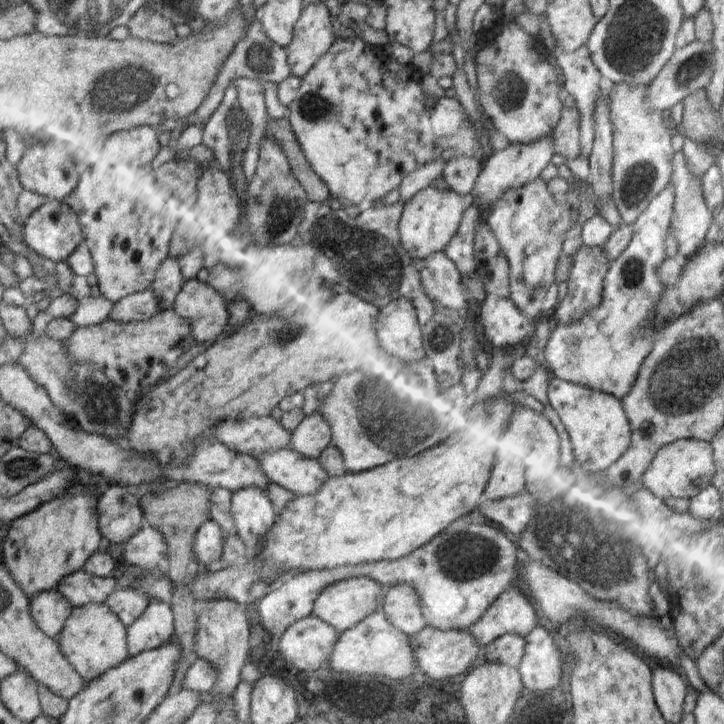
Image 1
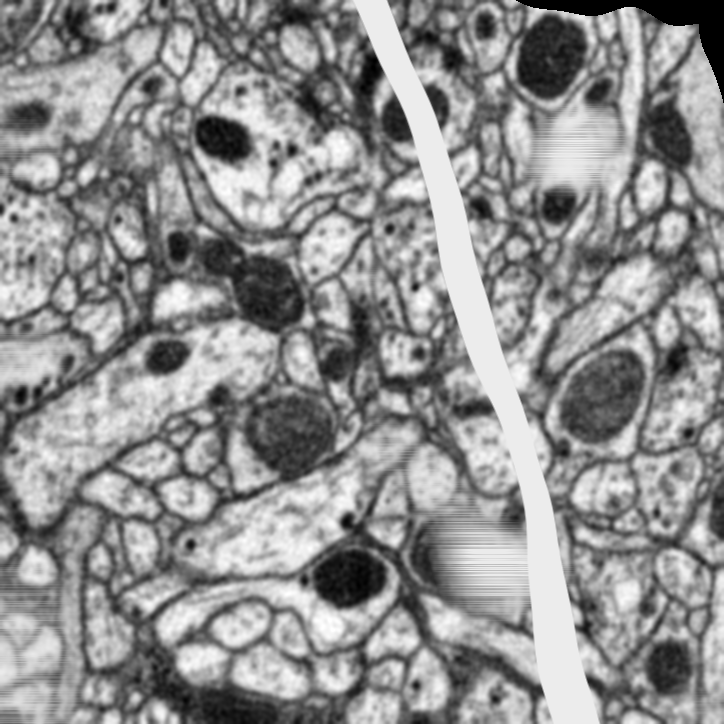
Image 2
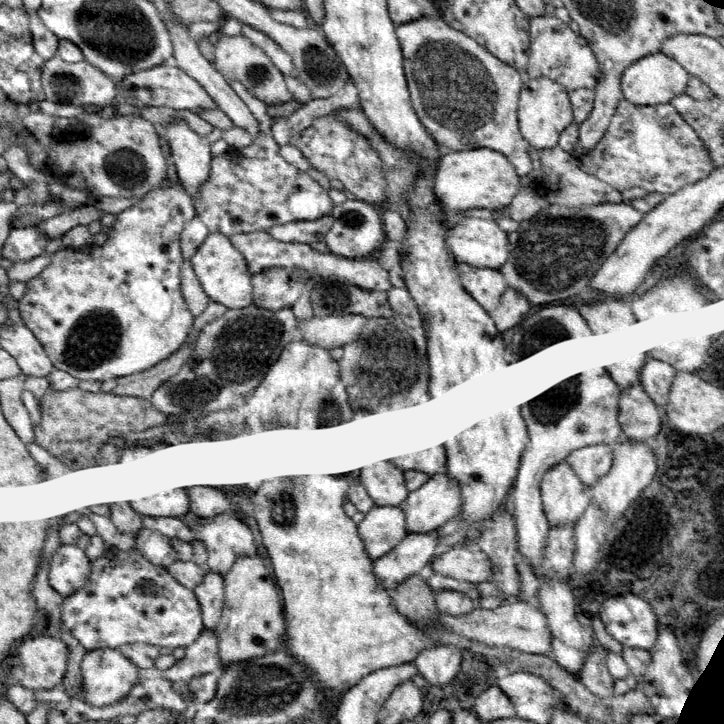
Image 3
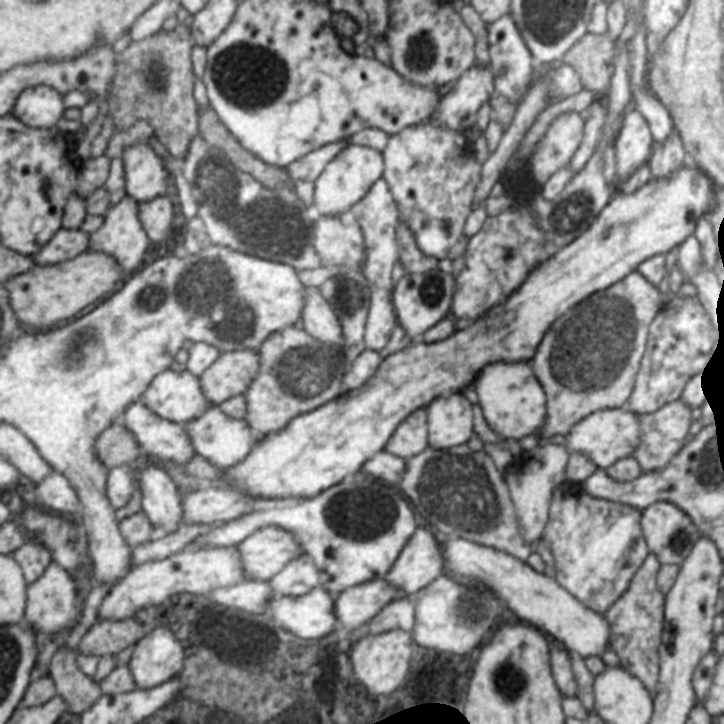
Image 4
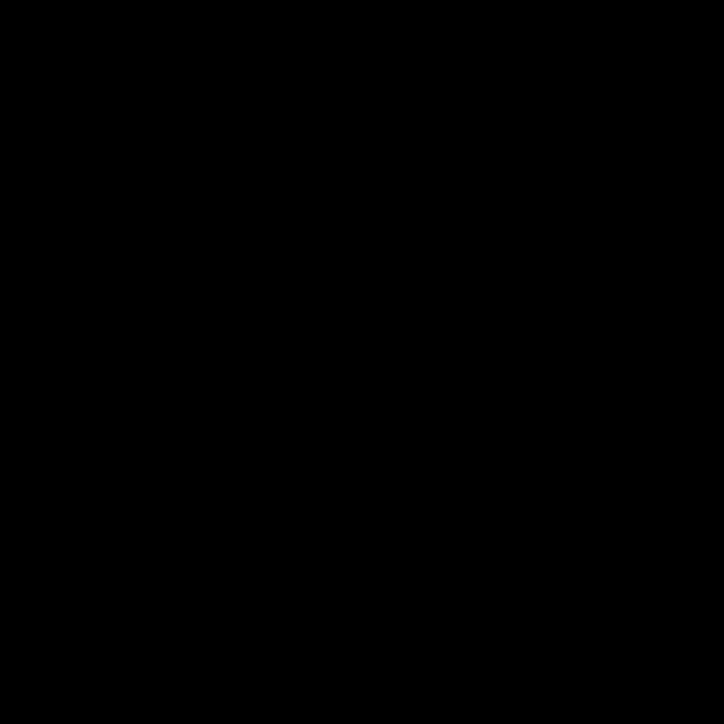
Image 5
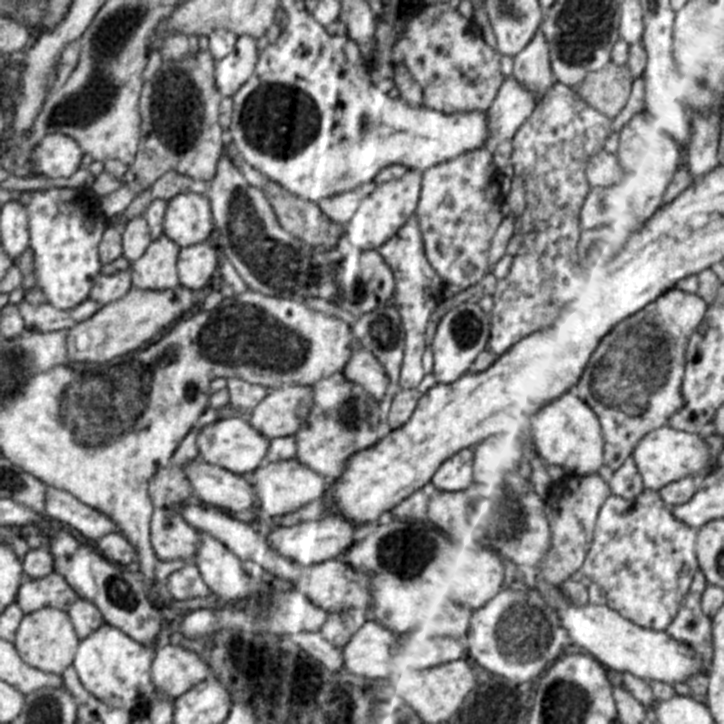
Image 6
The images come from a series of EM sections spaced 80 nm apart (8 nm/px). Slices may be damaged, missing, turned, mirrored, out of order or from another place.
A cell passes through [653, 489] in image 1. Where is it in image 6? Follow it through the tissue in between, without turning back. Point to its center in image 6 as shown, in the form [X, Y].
[667, 455]

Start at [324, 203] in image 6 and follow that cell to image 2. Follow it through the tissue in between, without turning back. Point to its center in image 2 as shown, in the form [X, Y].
[307, 216]

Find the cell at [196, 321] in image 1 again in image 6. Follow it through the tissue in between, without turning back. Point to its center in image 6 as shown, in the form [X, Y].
[159, 270]

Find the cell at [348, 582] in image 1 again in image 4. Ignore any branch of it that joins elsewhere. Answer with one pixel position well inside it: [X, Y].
[268, 551]

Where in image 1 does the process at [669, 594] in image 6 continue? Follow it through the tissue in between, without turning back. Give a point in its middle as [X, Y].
[707, 590]

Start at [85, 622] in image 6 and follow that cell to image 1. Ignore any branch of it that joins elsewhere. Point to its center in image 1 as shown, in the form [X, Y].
[128, 604]

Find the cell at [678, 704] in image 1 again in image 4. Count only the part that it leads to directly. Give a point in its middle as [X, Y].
[562, 668]

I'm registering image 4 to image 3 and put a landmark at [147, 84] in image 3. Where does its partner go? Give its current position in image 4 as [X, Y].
[511, 46]

